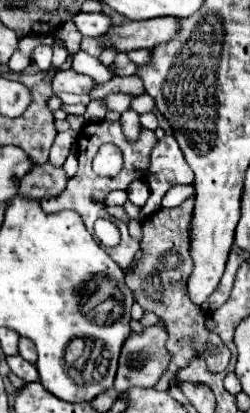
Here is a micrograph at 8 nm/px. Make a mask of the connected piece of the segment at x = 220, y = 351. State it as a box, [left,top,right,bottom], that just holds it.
[125,199,231,391]

